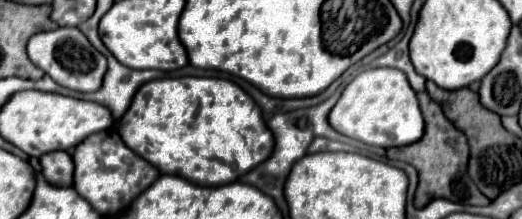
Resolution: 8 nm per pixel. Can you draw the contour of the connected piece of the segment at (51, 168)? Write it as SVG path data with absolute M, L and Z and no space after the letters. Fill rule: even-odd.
M45 153L39 161L43 167L43 175L51 185L73 185L73 161L69 153Z

